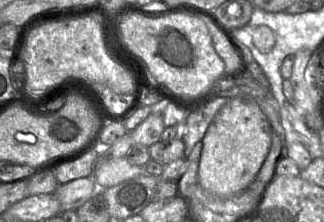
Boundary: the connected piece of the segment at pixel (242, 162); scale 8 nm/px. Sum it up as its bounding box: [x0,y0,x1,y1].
[198,98,272,197]

